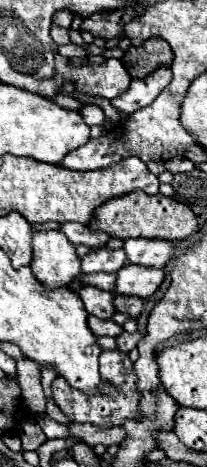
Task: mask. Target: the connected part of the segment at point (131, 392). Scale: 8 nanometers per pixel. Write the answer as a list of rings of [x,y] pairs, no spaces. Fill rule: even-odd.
[[[120,349],[114,351],[102,351],[100,353],[100,375],[102,375],[102,383],[98,385],[100,395],[86,395],[80,393],[78,389],[72,389],[68,385],[68,381],[64,381],[62,377],[56,377],[52,381],[52,399],[54,403],[62,409],[62,413],[76,423],[92,423],[98,427],[114,427],[114,425],[122,425],[124,419],[136,419],[138,417],[138,387],[136,387],[136,375],[134,375],[134,367],[132,361],[126,353],[122,353]]]

